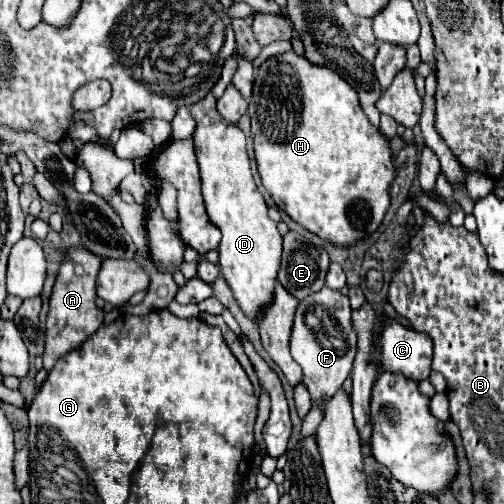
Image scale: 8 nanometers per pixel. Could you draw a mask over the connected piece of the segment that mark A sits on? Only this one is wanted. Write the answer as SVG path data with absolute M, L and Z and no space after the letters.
M76 248L76 258L72 262L62 262L46 318L46 348L44 348L44 368L50 372L54 362L66 352L78 348L88 336L92 336L104 322L104 312L96 306L96 276L102 258L88 252L86 248Z

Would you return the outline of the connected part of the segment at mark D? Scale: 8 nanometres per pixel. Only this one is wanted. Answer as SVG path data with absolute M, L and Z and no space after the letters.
M210 92L190 106L190 114L194 114L196 120L192 138L202 174L202 194L210 220L222 230L222 242L218 246L222 274L230 284L240 308L250 318L256 318L262 306L266 306L274 294L274 282L282 252L282 236L276 228L276 222L268 216L264 196L254 184L250 160L246 154L244 132L234 124L226 124L226 120L218 116L214 104L216 98Z

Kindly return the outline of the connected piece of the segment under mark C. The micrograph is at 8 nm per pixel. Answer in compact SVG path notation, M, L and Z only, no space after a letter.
M384 318L380 330L382 370L402 374L414 382L430 376L432 364L432 340L428 334L402 326L394 318Z

